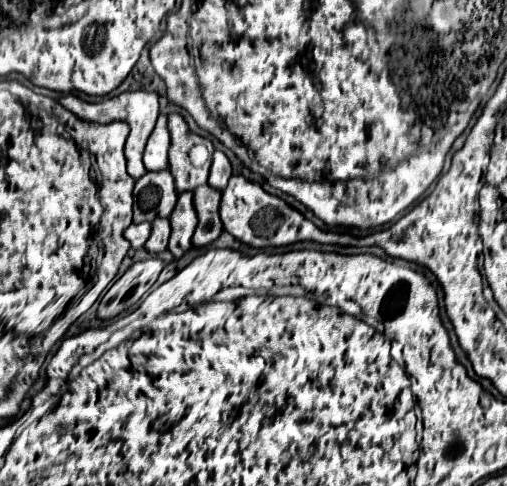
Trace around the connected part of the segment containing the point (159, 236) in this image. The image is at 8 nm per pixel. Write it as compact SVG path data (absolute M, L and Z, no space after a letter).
M157 218L157 222L151 222L151 236L145 242L145 250L149 250L151 254L161 254L167 250L167 242L169 242L169 220L167 218Z

